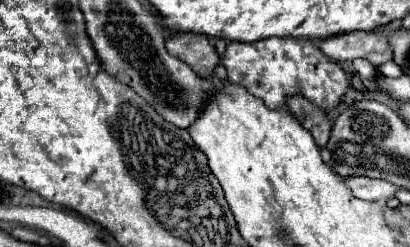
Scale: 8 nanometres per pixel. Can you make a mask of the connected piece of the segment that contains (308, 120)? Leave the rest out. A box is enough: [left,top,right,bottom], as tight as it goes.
[288,96,332,148]

